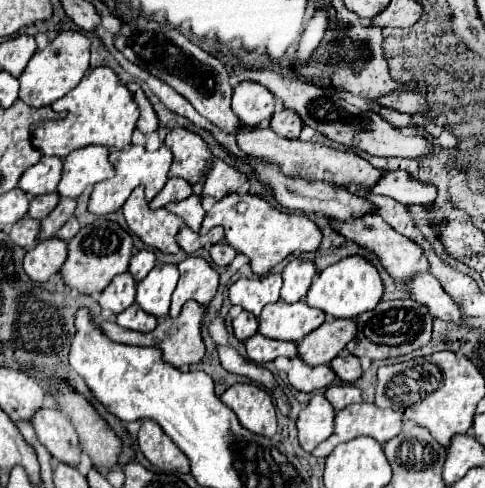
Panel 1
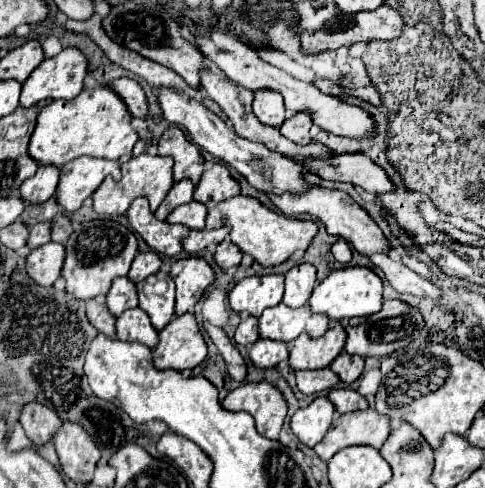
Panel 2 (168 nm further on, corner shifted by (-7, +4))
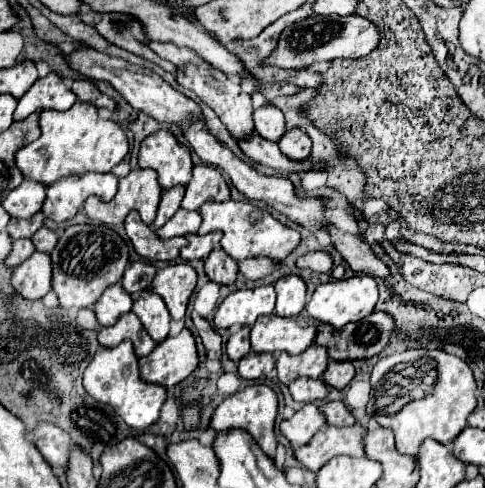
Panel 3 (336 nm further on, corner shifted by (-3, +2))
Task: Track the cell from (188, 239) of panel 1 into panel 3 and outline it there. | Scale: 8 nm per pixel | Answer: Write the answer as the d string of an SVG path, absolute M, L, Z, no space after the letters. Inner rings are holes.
M189 234L187 236L189 244L181 250L181 258L183 260L197 260L197 258L207 258L209 252L215 248L213 244L213 234L205 234L205 236L199 236L199 234Z

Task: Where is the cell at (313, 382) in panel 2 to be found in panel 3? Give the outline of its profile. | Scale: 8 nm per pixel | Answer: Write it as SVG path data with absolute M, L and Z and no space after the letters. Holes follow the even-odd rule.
M299 378L289 386L289 392L295 402L309 404L309 402L319 402L325 400L329 394L329 388L323 380L309 380L309 378Z

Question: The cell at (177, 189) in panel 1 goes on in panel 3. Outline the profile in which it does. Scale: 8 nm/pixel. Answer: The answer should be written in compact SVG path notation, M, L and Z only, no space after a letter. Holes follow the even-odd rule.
M175 186L175 188L165 190L165 192L161 194L159 210L157 210L157 216L155 216L155 222L153 222L155 228L161 228L161 226L179 210L181 200L183 200L183 192L185 192L183 186Z

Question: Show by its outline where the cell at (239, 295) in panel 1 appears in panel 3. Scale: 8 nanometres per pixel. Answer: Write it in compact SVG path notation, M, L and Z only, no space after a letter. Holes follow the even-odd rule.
M257 286L247 290L237 290L229 294L215 312L215 328L231 326L253 326L259 316L273 314L275 308L275 288Z

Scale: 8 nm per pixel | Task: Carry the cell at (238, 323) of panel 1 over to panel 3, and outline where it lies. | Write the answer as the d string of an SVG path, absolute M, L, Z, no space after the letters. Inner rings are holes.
M241 326L241 328L233 330L233 334L229 336L229 340L225 344L225 352L227 352L229 360L233 360L233 362L239 362L243 356L247 356L251 352L249 328L247 326Z

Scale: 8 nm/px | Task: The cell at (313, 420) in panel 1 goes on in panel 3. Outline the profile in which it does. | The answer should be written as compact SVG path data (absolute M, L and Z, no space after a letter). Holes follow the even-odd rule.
M305 404L289 420L281 422L281 434L291 442L293 448L299 448L305 446L325 424L327 422L319 408L315 404Z

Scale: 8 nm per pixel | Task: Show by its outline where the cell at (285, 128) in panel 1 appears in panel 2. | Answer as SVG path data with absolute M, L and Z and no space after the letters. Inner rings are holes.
M297 112L295 116L287 118L283 124L281 124L281 134L285 138L289 138L291 142L295 144L307 144L311 142L311 136L309 136L309 130L311 130L311 116L307 112Z

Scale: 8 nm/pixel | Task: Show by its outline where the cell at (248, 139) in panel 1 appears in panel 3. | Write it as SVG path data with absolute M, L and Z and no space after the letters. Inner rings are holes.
M149 42L149 48L157 56L161 56L161 58L165 58L165 60L169 60L169 62L173 62L177 66L177 82L179 82L179 86L193 90L209 108L213 108L213 112L221 118L221 122L227 126L231 136L241 140L241 138L245 138L247 134L253 132L251 96L241 88L241 84L237 80L227 78L221 70L213 68L199 54L195 54L195 50L179 48L175 44L171 44L171 42Z

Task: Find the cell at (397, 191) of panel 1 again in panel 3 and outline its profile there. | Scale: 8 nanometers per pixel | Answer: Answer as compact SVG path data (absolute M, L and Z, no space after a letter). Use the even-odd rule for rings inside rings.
M249 134L247 138L243 138L239 142L239 148L243 150L243 154L251 160L255 160L257 164L263 164L263 166L271 166L271 168L277 168L277 170L291 170L291 172L305 172L309 170L313 164L311 160L307 162L291 162L289 158L283 158L279 146L275 142L267 142L263 138L259 138L259 134Z

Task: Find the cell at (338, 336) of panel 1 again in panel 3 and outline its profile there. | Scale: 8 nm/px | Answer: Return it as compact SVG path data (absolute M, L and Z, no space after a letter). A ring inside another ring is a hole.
M309 346L303 354L299 356L291 356L291 354L279 354L277 356L277 378L281 384L289 386L293 380L307 376L307 378L321 378L321 374L325 372L327 364L329 364L329 356L327 356L327 348L323 346Z

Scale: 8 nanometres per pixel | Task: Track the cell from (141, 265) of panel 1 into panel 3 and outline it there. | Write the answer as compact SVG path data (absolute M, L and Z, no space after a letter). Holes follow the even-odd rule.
M131 262L121 278L121 286L127 294L137 294L151 284L155 272L155 266L151 266L149 262Z

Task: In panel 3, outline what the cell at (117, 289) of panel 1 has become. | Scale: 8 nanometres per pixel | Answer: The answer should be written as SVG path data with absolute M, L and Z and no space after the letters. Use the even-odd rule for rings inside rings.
M115 284L101 294L93 310L101 326L113 326L121 314L127 314L131 310L131 306L133 306L133 298L123 290L121 284Z

